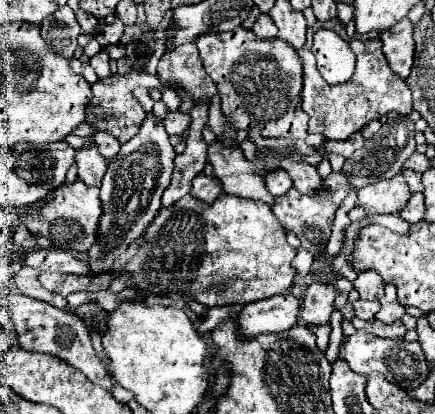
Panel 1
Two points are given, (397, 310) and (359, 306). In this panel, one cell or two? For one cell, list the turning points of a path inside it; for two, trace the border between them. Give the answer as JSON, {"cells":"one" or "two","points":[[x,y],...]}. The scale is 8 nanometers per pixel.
{"cells":"two","points":[[375,318],[376,313],[378,313],[378,311],[380,311],[381,309],[380,300]]}

